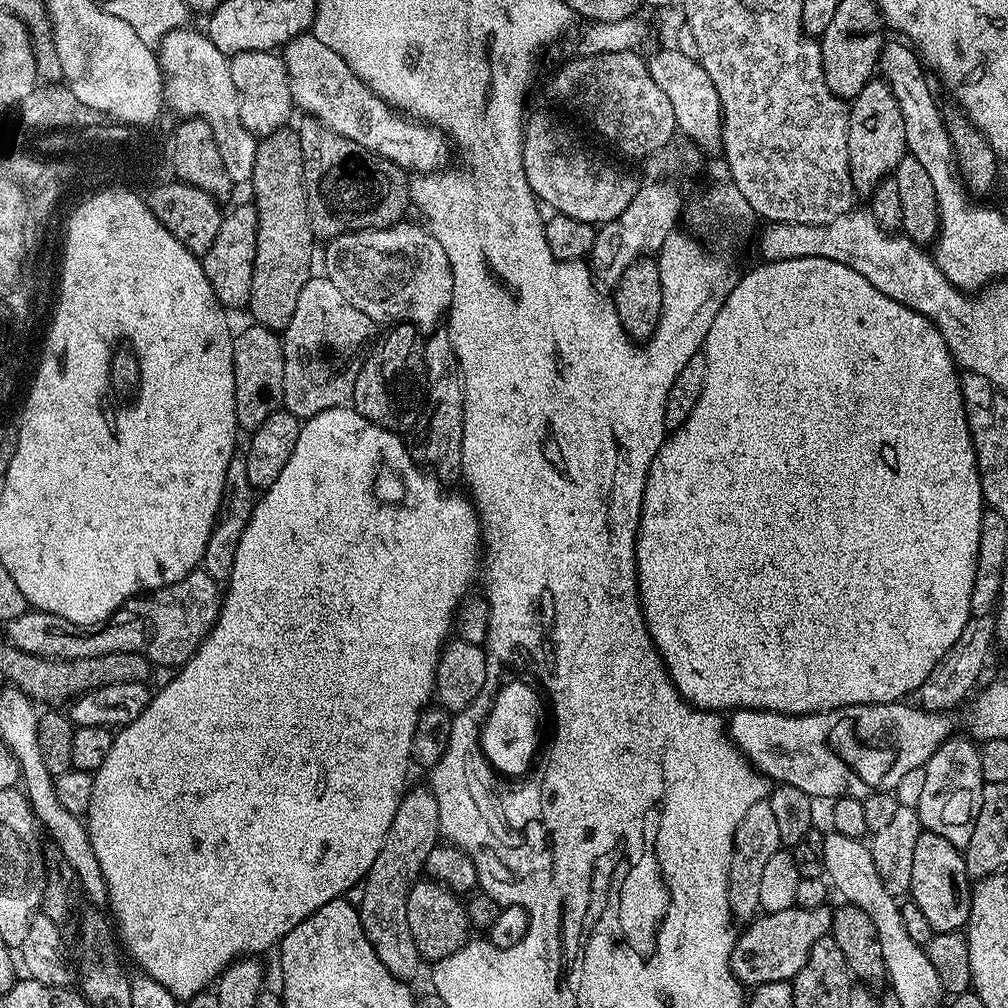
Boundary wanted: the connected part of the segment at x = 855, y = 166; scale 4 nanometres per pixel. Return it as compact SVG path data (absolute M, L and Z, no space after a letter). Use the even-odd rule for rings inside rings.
M873 78L850 102L848 110L848 161L850 162L850 178L852 191L871 197L878 182L889 179L895 173L900 159L908 152L906 142L906 126L902 122L902 110L898 110L898 102L892 93L892 87L884 83L883 79Z

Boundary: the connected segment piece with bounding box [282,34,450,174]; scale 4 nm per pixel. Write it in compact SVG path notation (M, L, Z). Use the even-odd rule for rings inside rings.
M305 34L302 36L296 36L290 43L285 44L282 49L282 55L284 57L284 65L288 71L288 77L290 78L290 90L292 91L292 103L297 109L301 108L301 113L313 116L318 122L322 122L330 130L334 130L334 134L342 134L346 138L350 138L350 142L358 142L358 146L362 146L366 150L375 152L377 156L380 156L383 160L389 160L394 162L400 168L407 170L412 174L427 174L435 172L437 169L444 170L449 167L448 164L448 148L450 152L450 144L446 139L443 131L439 128L433 128L431 124L423 123L415 118L409 118L405 113L395 109L392 105L388 104L381 96L372 92L368 84L362 82L362 78L358 78L358 74L354 74L354 70L350 70L350 66L344 61L338 54L334 54L334 50L330 50L330 46L325 46L322 42L318 42L318 38L314 34Z

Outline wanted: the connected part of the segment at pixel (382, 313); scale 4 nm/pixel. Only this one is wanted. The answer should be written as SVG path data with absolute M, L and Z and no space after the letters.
M401 222L392 225L391 228L369 228L363 232L344 232L340 236L331 237L327 241L328 249L324 252L324 268L327 278L330 282L334 282L334 286L338 286L338 290L342 290L346 294L348 301L354 306L358 306L358 310L362 310L362 314L366 314L373 322L381 322L380 320L388 320L387 322L403 322L406 324L415 324L417 329L432 330L437 327L436 324L445 319L448 307L452 305L452 271L450 270L450 262L446 258L446 250L442 250L442 246L428 231L427 227L421 226L419 223L408 224L409 222Z

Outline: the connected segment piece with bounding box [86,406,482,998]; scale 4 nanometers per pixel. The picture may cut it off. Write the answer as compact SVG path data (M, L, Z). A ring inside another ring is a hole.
M351 406L322 410L322 414L314 414L301 423L298 442L294 442L294 454L290 454L290 462L282 466L282 474L278 474L278 482L274 482L274 486L263 489L262 495L252 509L252 517L248 519L248 524L240 535L240 541L236 543L232 571L226 577L228 589L226 587L223 589L216 623L208 631L204 641L196 647L196 653L177 671L170 686L159 689L149 699L146 710L142 710L142 714L138 714L134 722L123 725L113 735L109 754L100 768L94 772L92 778L94 794L86 813L86 825L93 852L100 860L101 874L105 876L105 882L108 884L107 903L112 906L112 916L120 927L120 940L128 947L129 954L136 959L136 964L140 967L137 969L143 975L154 978L154 982L166 986L166 990L170 990L170 994L174 994L177 998L187 998L205 991L224 969L231 966L234 960L255 957L260 954L256 952L264 952L267 948L275 949L284 936L290 934L290 930L294 930L298 922L314 914L314 910L326 906L326 902L331 900L347 897L348 891L356 883L357 887L367 877L370 866L374 866L374 858L378 858L378 850L382 850L386 830L390 830L390 822L394 822L394 814L409 783L407 782L408 768L410 769L412 758L414 730L418 726L421 712L429 707L436 690L436 667L440 661L440 651L453 635L458 609L465 597L469 595L468 587L476 580L476 567L479 569L482 564L482 525L477 515L476 505L467 495L459 496L456 492L447 492L444 489L447 487L435 475L429 474L413 460L408 452L407 443L403 439L400 441L400 438L389 428L383 428L362 418L362 414L358 414Z

